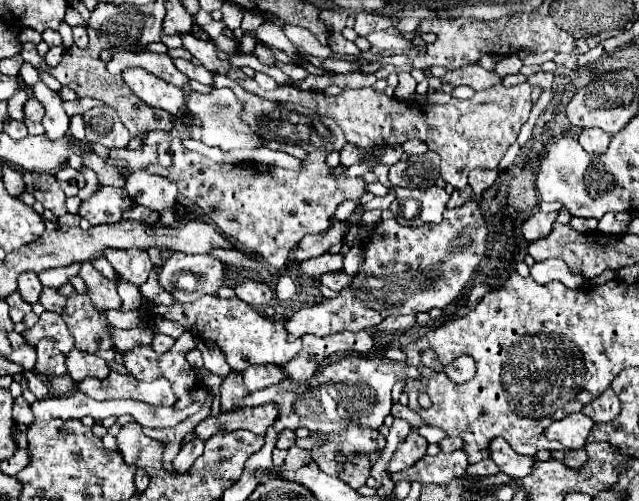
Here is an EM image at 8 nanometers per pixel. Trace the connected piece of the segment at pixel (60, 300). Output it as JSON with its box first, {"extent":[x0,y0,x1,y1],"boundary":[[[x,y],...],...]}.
{"extent":[39,287,65,313],"boundary":[[[45,287],[43,293],[41,293],[41,299],[39,303],[45,307],[45,311],[55,311],[55,313],[61,313],[63,307],[65,307],[65,297],[59,295],[57,289],[49,289]]]}

